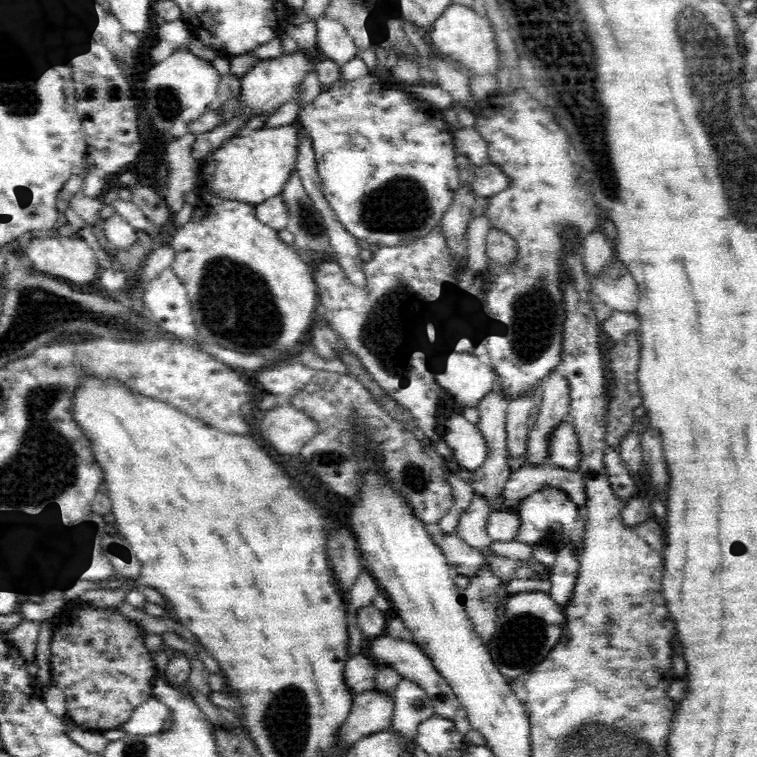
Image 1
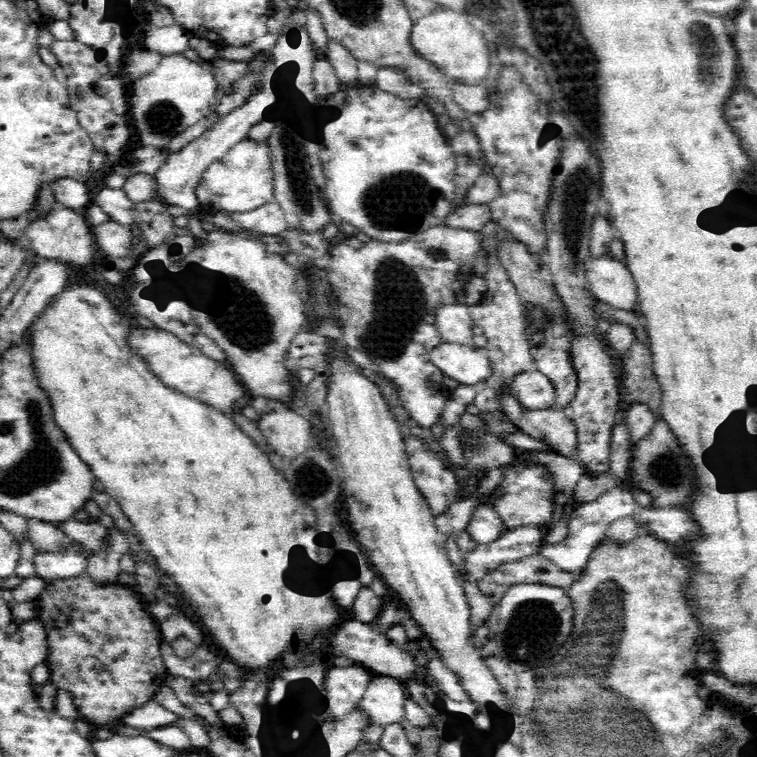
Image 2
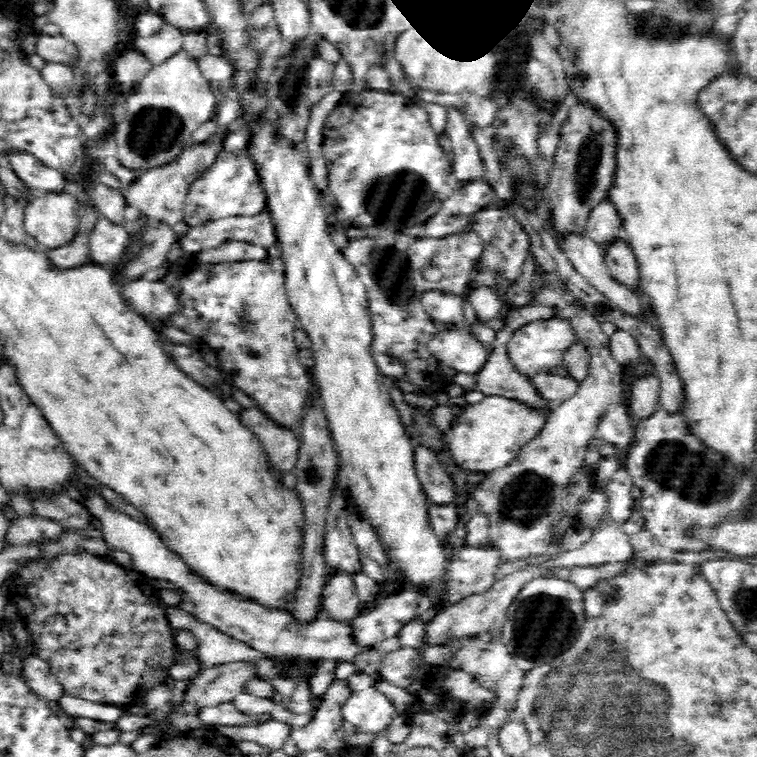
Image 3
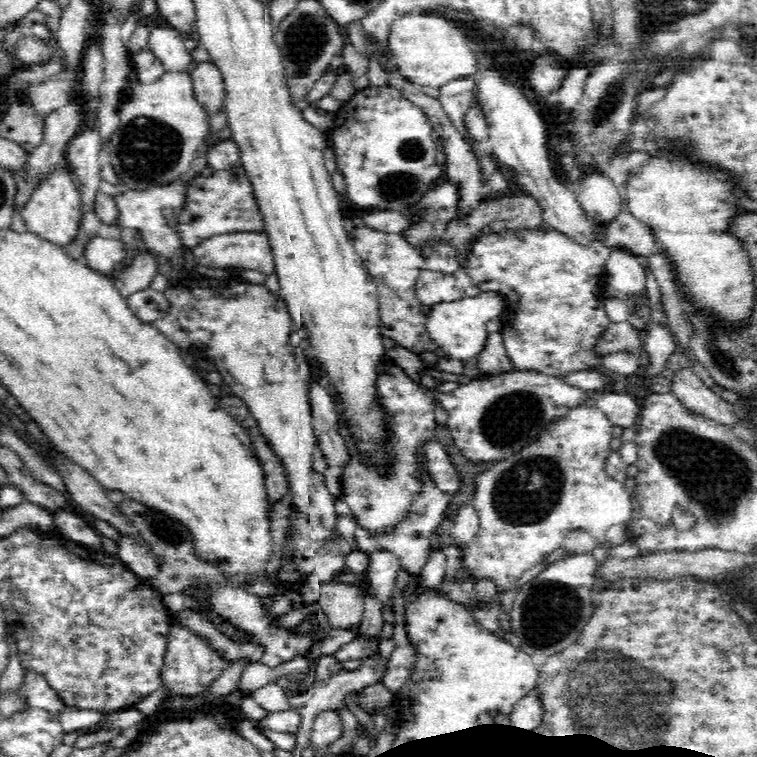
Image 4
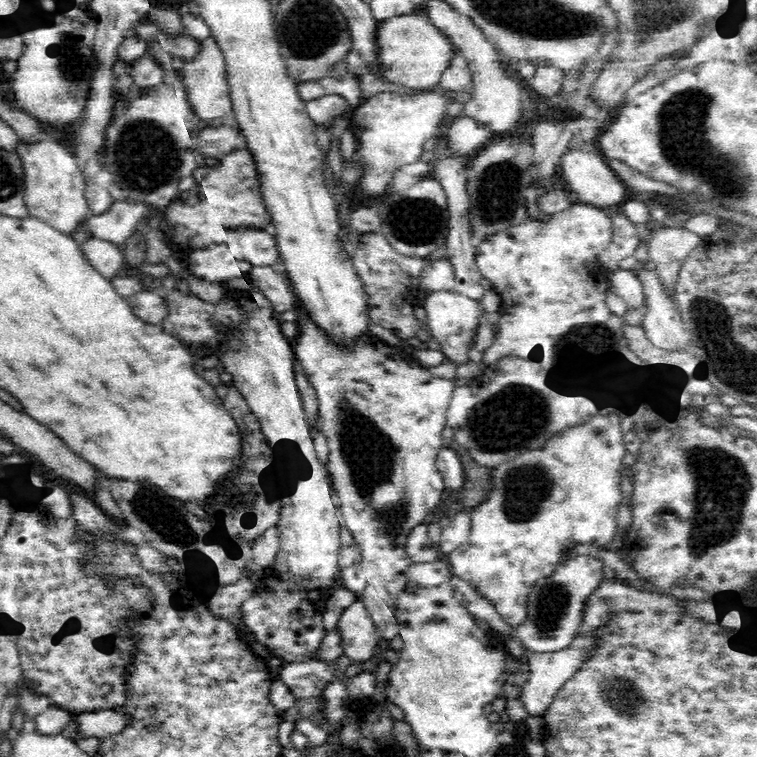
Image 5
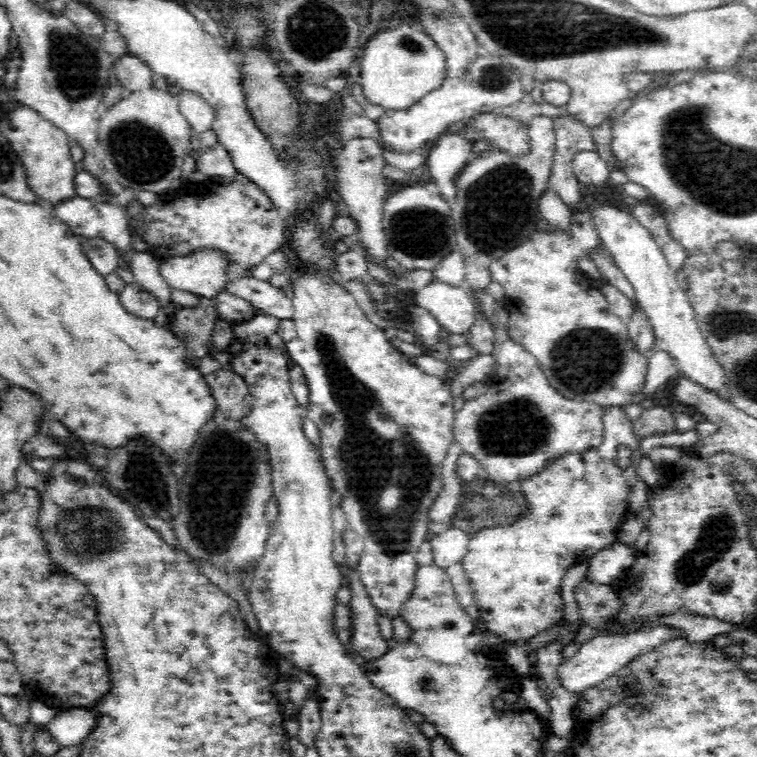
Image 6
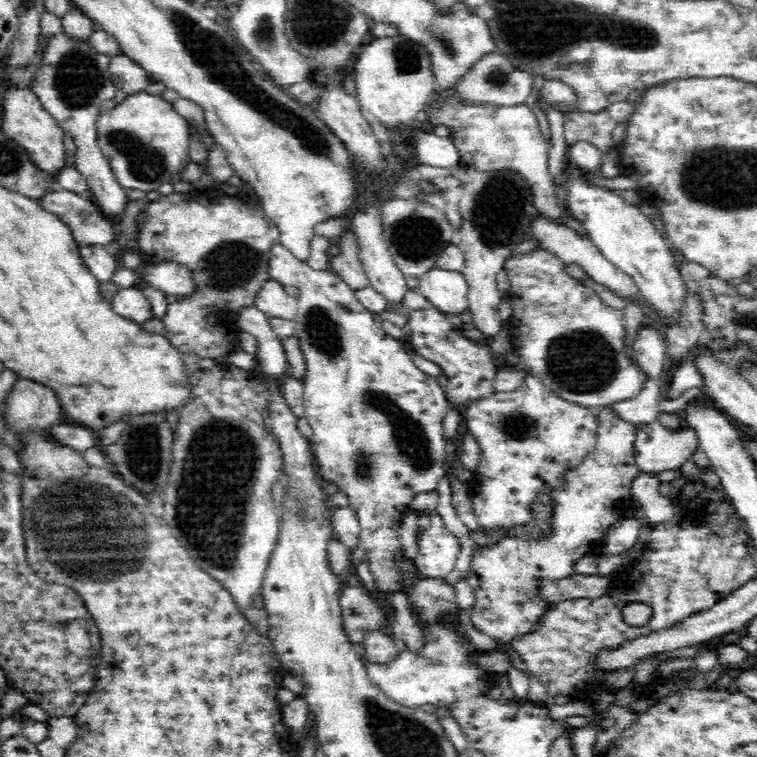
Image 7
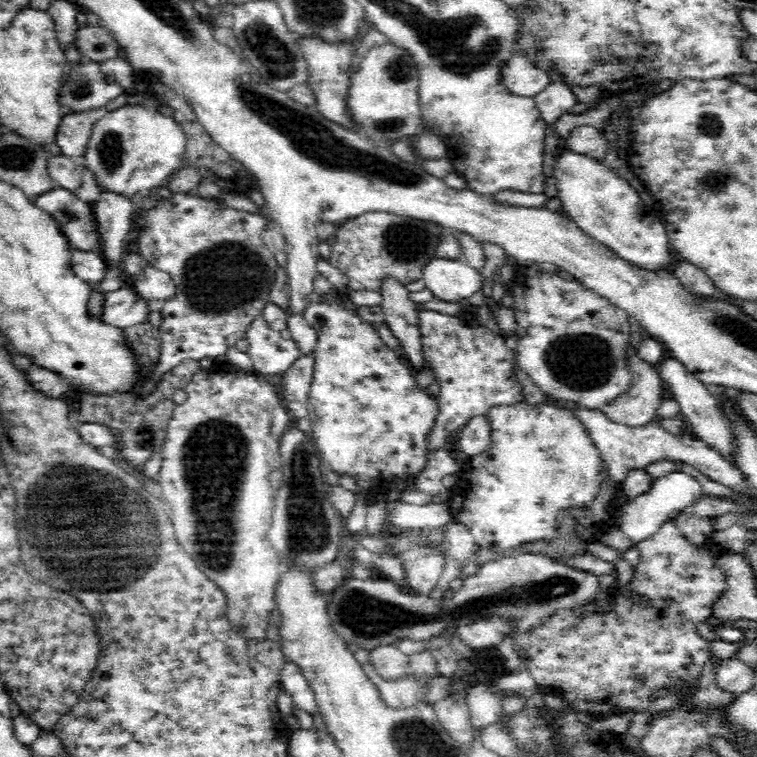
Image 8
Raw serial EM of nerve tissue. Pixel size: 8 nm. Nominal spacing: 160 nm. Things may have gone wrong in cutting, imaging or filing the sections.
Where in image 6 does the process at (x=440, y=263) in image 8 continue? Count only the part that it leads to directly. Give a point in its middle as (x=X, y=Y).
(x=452, y=305)

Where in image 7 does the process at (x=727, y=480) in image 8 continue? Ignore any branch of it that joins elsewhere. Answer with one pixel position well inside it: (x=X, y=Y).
(x=657, y=450)

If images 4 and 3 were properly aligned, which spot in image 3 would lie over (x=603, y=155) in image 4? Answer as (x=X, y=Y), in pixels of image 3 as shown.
(x=603, y=164)

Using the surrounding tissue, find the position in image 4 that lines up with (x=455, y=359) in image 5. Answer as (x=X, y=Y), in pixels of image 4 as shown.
(x=459, y=359)

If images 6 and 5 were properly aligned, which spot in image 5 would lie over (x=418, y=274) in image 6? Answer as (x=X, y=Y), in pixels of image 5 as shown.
(x=414, y=265)

